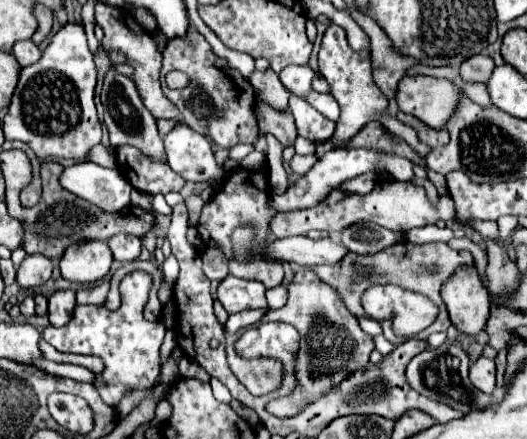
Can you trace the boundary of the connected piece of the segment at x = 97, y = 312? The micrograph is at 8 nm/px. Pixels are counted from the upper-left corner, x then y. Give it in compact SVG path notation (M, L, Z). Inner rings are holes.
M134 272L128 274L122 284L122 306L118 310L108 310L100 306L76 306L72 320L62 326L54 328L48 326L44 330L44 340L52 344L60 352L70 352L70 354L88 354L88 356L98 356L104 362L104 370L96 374L94 378L94 388L98 390L100 398L108 406L116 406L122 396L128 390L140 390L146 386L154 386L160 376L160 346L164 342L166 328L160 322L148 322L142 316L142 308L148 300L150 292L150 276L146 272ZM134 350L142 352L134 352Z

